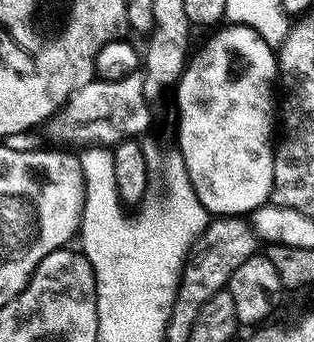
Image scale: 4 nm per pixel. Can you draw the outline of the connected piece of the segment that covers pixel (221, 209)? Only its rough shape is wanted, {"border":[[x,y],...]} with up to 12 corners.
{"border":[[227,24],[174,87],[211,216],[269,202],[276,51]]}

